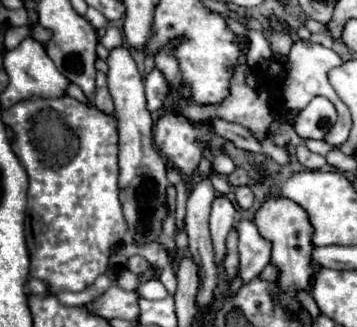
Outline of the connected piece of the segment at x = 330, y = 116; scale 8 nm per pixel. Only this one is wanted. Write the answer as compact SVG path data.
M314 97L296 117L294 131L300 137L324 139L330 125L336 121L336 109L326 97Z

